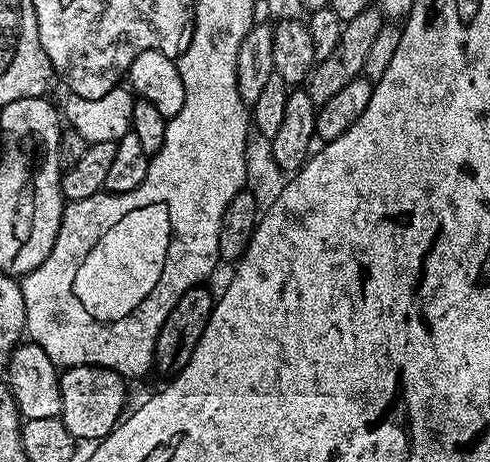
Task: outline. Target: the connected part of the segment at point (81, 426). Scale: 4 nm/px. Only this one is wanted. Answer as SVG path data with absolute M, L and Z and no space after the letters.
M69 367L60 374L59 388L61 389L61 416L65 429L77 441L92 439L98 441L105 439L110 431L115 430L124 418L123 406L127 403L127 387L124 376L118 375L116 371L110 371L108 367Z

